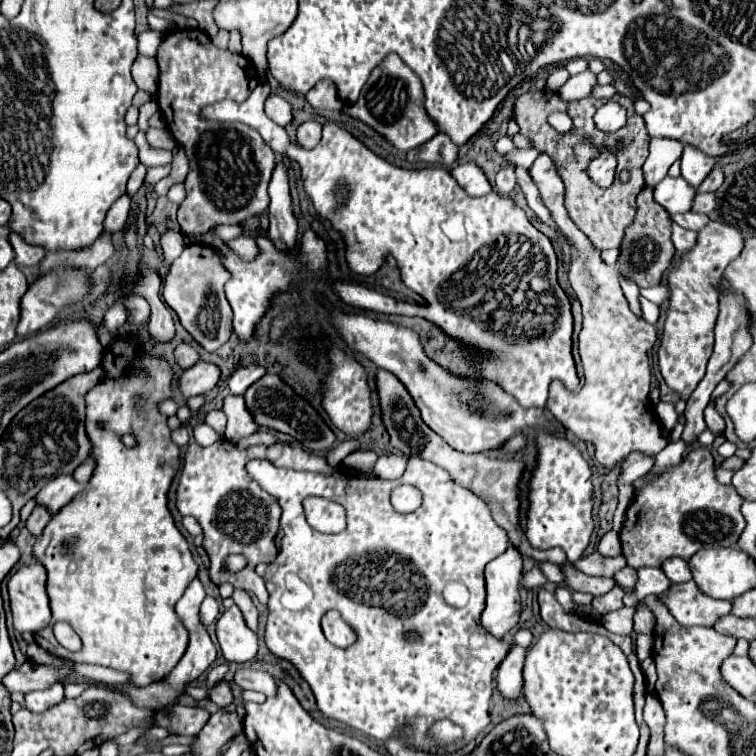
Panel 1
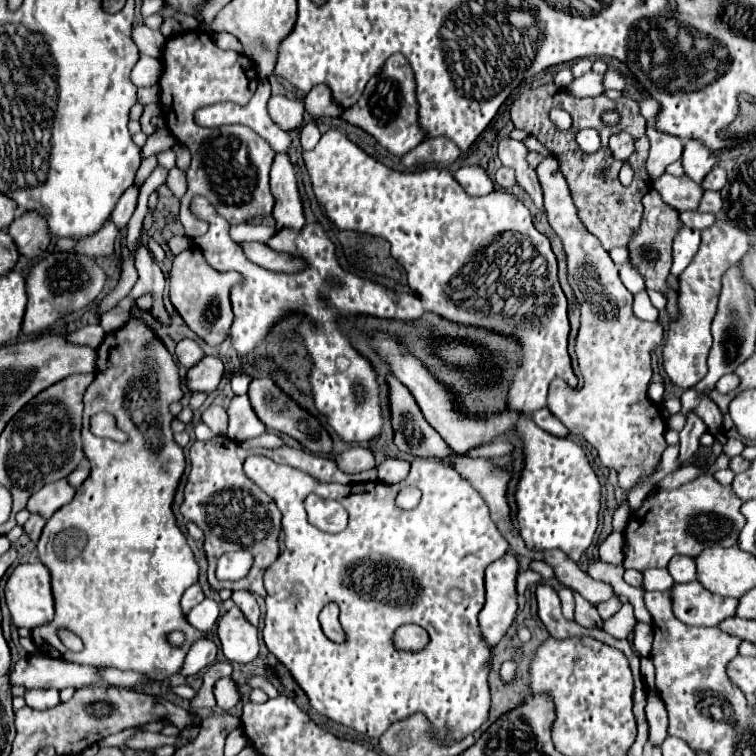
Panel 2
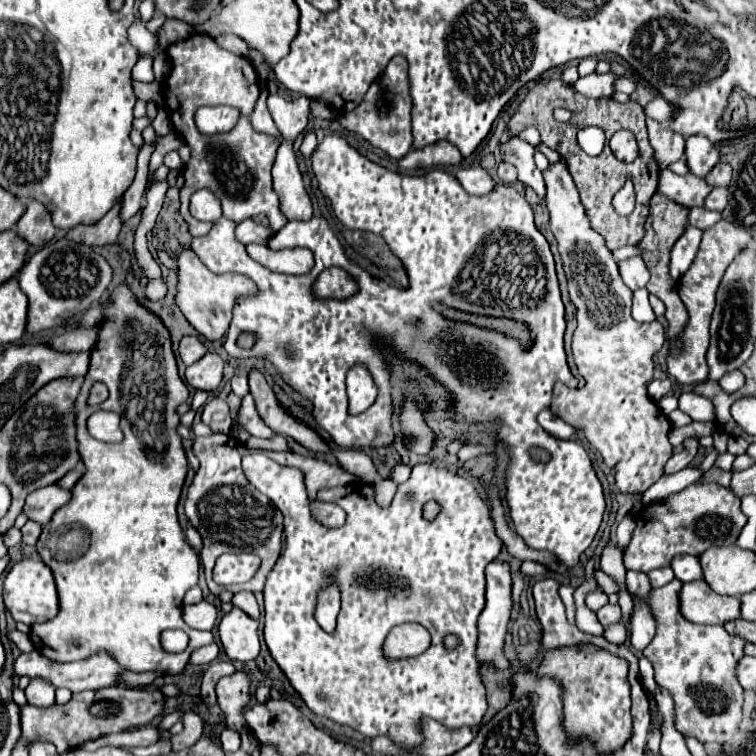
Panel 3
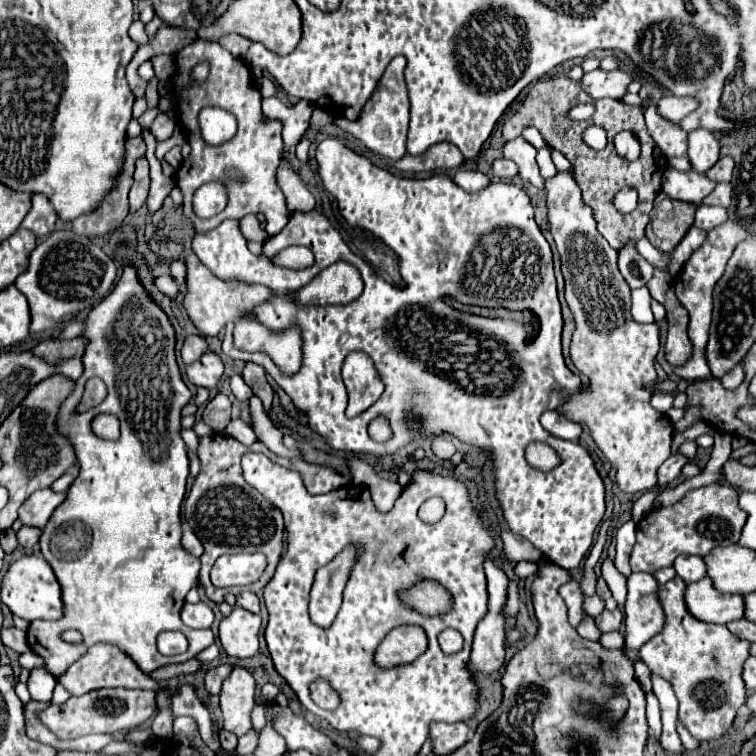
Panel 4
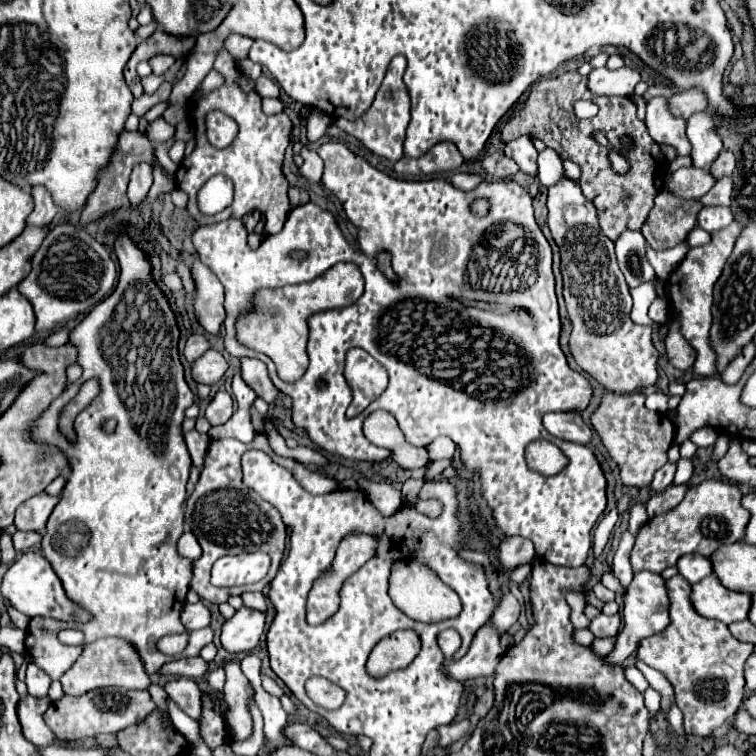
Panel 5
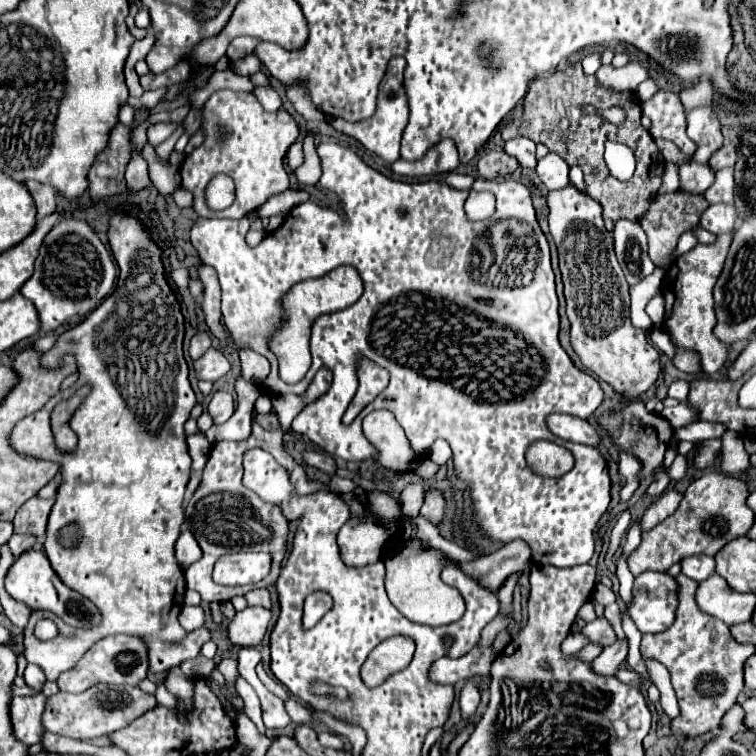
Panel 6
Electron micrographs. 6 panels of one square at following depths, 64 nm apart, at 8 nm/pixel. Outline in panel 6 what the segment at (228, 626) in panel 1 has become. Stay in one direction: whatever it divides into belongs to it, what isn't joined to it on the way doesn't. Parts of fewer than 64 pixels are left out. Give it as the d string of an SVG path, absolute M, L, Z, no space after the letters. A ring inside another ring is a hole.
M246 606L242 612L236 612L234 620L228 624L228 638L234 646L258 646L268 630L272 612L264 606Z

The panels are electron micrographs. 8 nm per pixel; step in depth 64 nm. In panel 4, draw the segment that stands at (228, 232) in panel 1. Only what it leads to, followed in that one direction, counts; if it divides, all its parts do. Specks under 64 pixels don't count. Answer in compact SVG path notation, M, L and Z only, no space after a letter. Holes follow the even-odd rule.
M250 214L250 216L244 216L242 218L242 234L246 236L246 240L256 240L256 242L264 242L268 238L266 230L260 228L260 220L256 214Z

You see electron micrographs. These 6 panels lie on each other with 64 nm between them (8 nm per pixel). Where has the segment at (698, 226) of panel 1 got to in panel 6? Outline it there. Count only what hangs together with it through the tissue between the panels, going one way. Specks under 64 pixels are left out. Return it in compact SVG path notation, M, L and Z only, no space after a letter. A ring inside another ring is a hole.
M712 204L702 216L700 226L712 234L730 234L738 222L738 214L734 206L728 204Z

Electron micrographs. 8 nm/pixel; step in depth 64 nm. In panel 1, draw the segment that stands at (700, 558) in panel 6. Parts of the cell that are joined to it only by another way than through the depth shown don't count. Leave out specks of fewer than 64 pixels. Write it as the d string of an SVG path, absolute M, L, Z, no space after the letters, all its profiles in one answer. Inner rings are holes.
M670 558L662 564L662 570L666 572L666 576L672 580L672 582L688 582L692 580L692 570L690 570L690 564L682 558Z

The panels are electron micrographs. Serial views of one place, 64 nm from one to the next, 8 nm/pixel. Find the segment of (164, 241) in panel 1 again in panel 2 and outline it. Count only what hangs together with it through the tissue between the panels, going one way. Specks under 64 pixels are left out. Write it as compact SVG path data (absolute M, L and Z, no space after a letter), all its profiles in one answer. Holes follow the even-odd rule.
M174 236L170 242L168 242L168 248L172 250L172 254L180 254L182 250L188 250L192 246L192 240L190 238L180 238L180 236Z

